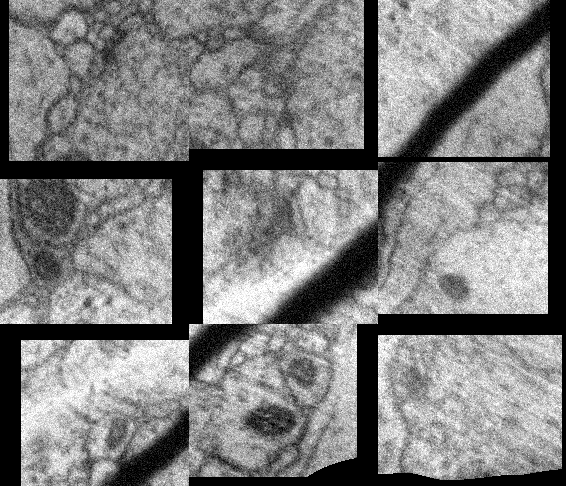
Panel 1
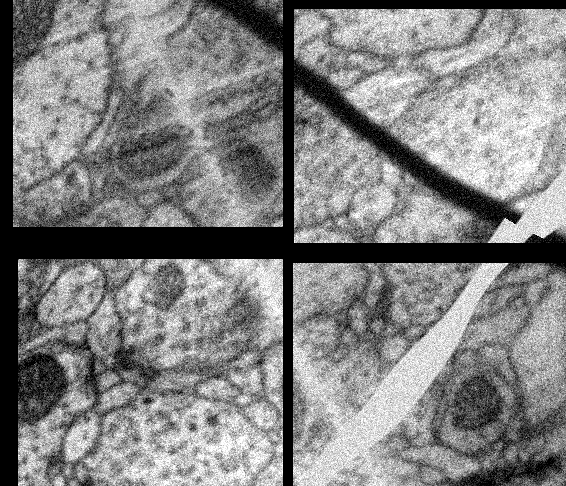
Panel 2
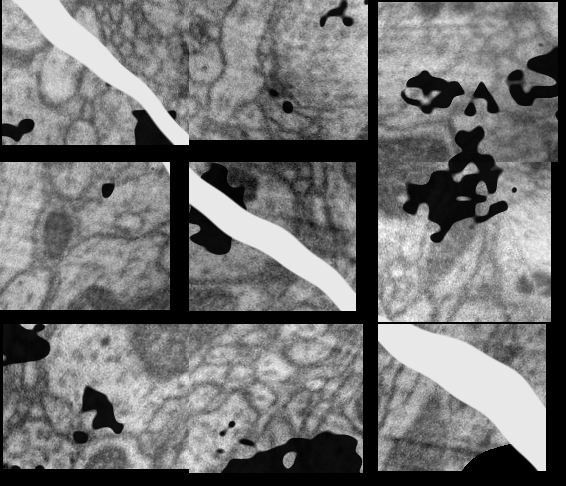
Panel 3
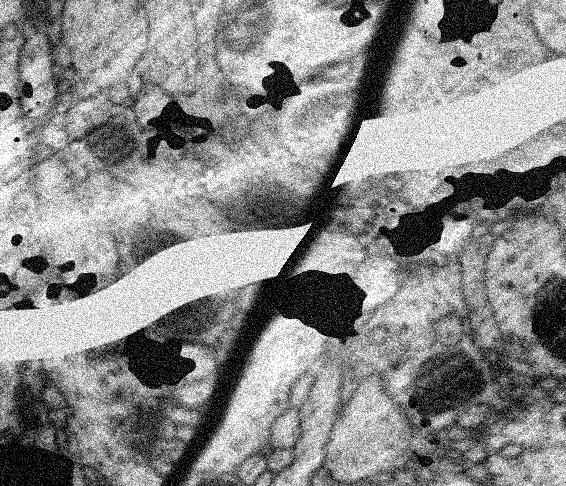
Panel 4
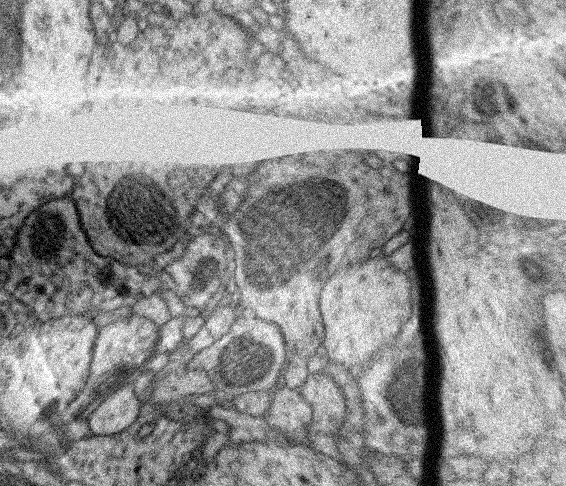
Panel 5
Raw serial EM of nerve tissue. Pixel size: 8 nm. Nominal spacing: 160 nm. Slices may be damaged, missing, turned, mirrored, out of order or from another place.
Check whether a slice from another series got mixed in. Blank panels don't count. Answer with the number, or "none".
4

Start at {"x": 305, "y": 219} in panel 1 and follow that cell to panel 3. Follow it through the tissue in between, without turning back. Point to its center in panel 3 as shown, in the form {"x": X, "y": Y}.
{"x": 288, "y": 120}

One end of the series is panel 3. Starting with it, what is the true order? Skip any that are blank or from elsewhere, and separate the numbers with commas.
3, 1, 2, 5

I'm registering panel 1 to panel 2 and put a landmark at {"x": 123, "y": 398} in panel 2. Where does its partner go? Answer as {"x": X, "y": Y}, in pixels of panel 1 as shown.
{"x": 118, "y": 421}

